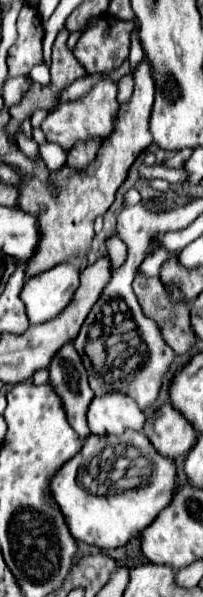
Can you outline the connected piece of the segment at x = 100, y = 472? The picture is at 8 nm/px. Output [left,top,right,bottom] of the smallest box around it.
[50,430,176,548]

